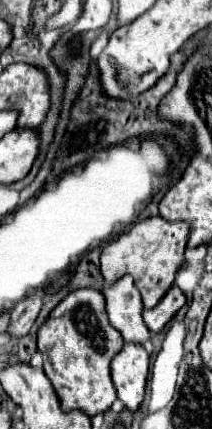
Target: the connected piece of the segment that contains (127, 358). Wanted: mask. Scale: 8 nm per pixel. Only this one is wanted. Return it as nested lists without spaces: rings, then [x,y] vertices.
[[[125,343],[121,353],[111,361],[111,379],[117,391],[117,399],[129,411],[137,411],[143,403],[145,383],[149,373],[149,355],[135,343]]]

